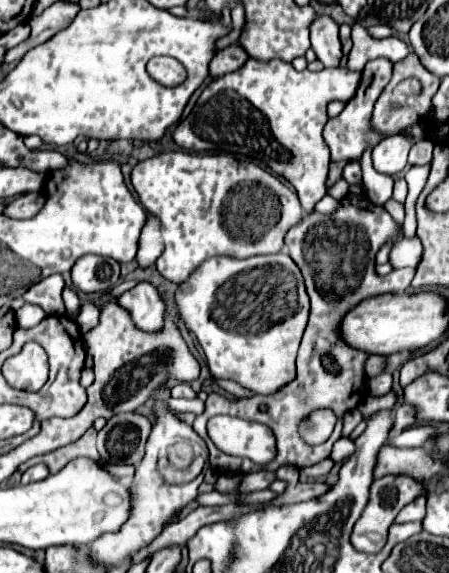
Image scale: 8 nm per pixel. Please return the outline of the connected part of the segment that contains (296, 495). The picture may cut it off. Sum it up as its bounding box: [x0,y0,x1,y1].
[273,466,331,506]

